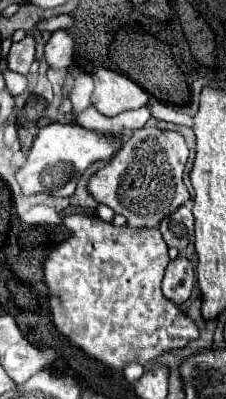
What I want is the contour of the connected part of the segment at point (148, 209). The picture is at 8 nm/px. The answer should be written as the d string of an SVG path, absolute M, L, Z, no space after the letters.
M140 127L132 131L112 161L90 177L88 191L98 203L124 215L130 227L158 227L164 217L172 215L186 199L190 199L190 193L182 183L186 159L188 147L178 131Z

